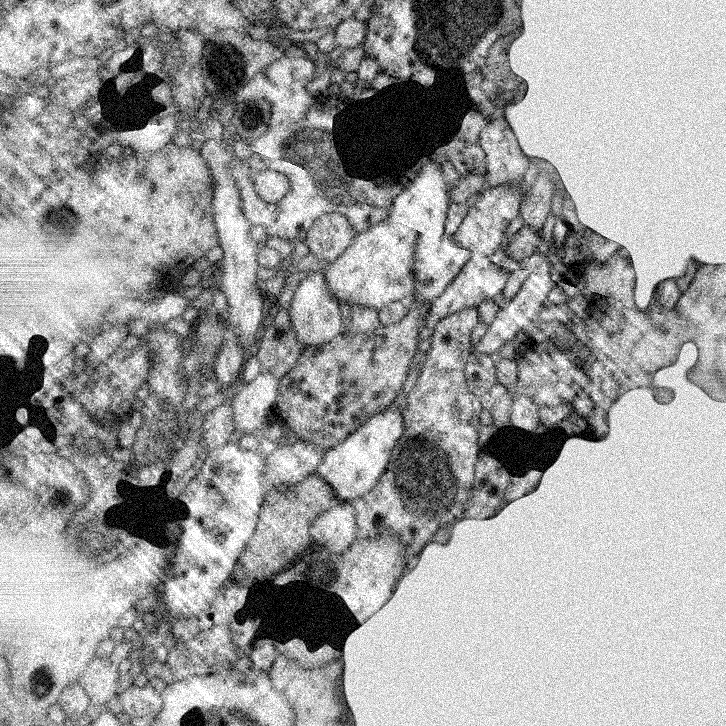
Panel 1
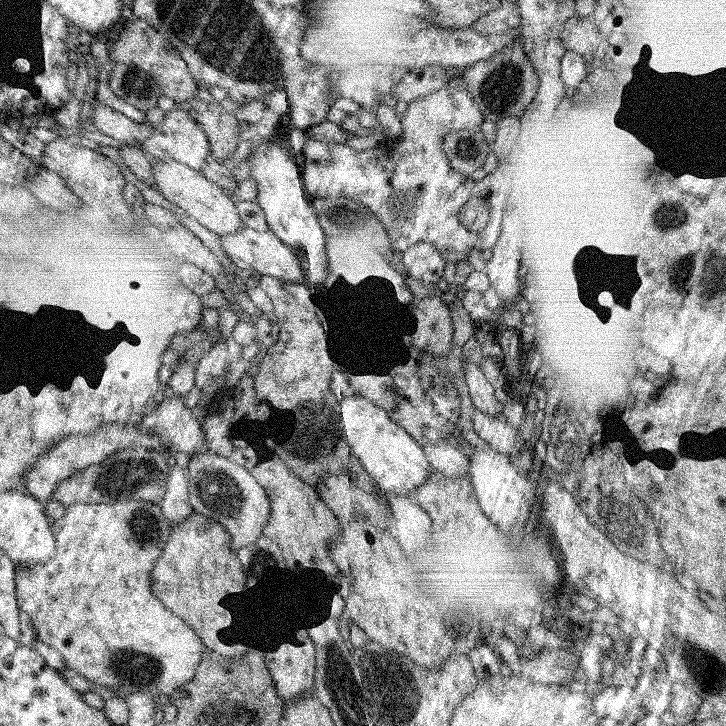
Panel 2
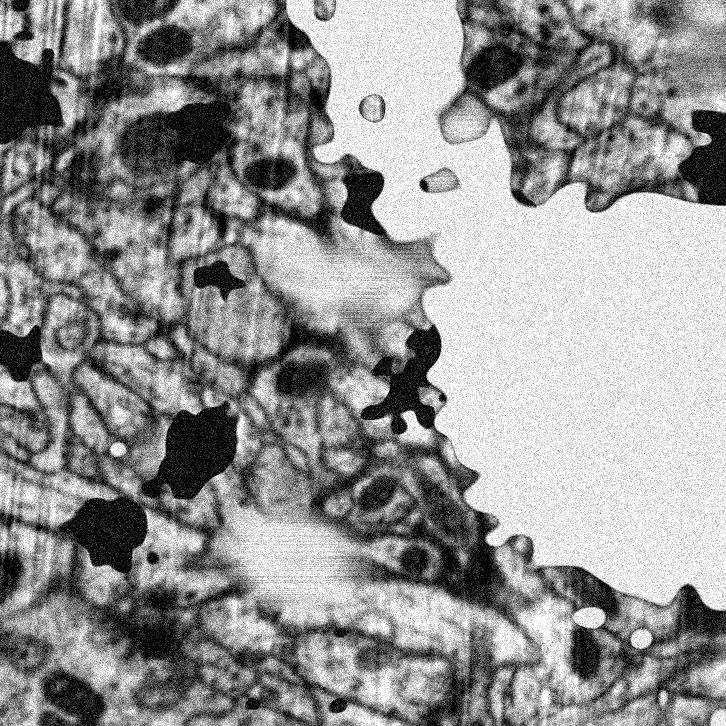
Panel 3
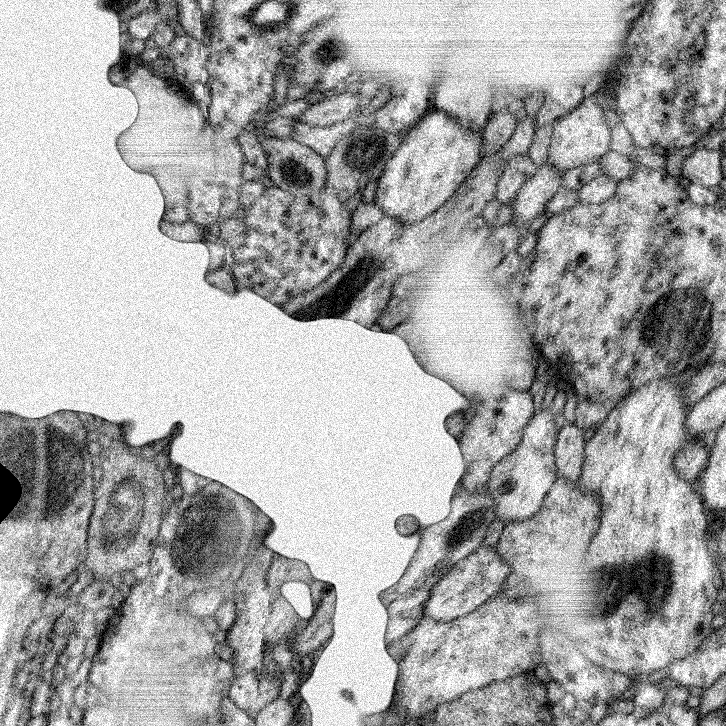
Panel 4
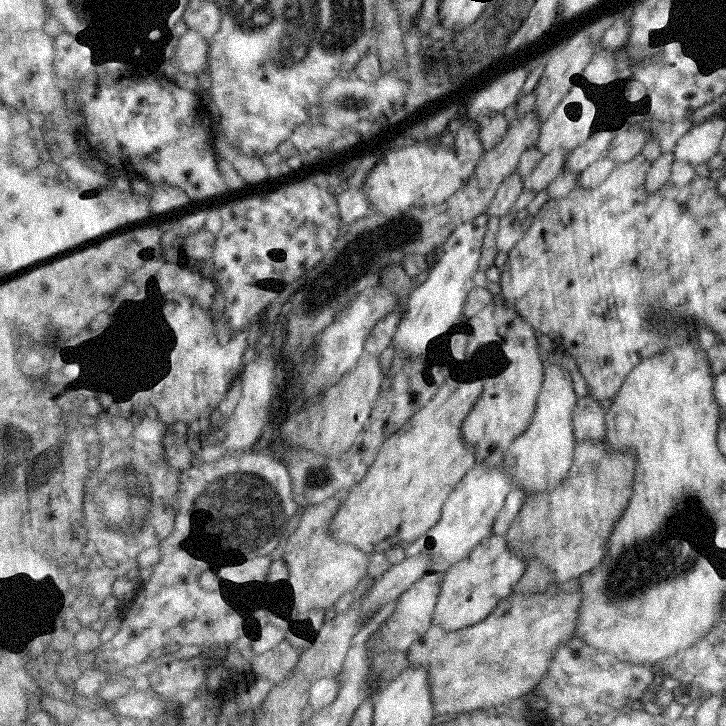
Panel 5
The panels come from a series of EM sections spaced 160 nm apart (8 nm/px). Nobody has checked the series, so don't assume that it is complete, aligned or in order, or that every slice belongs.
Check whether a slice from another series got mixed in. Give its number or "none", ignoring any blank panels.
3

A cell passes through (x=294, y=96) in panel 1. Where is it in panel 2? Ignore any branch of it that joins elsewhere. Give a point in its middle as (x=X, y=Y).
(x=403, y=183)

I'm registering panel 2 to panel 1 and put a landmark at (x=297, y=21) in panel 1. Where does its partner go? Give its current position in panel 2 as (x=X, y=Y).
(x=426, y=60)

